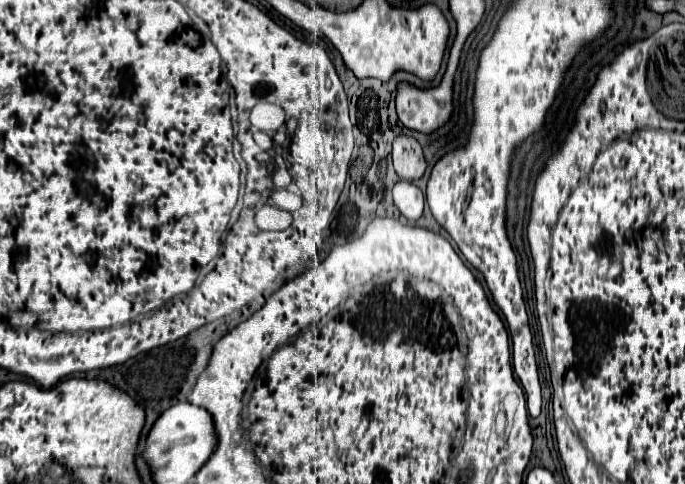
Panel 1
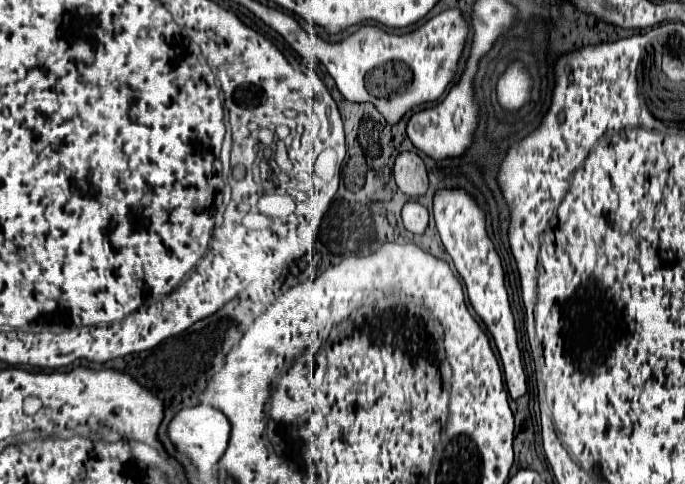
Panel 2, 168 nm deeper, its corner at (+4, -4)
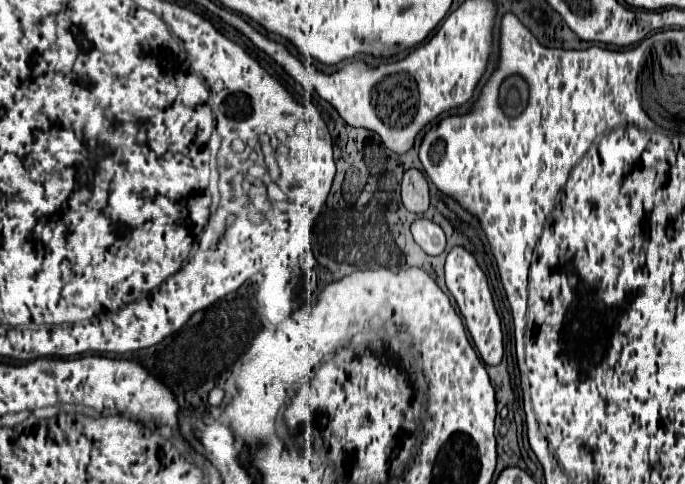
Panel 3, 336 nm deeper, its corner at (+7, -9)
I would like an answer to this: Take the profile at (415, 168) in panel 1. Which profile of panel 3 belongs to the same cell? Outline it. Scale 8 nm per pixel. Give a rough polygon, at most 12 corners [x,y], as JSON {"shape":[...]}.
{"shape":[[408,170],[402,180],[402,204],[414,214],[430,206],[422,172]]}

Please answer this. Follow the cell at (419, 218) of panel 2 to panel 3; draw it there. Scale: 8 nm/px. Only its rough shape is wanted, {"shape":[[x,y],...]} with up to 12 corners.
{"shape":[[420,218],[412,224],[416,244],[430,256],[446,248],[438,224]]}

